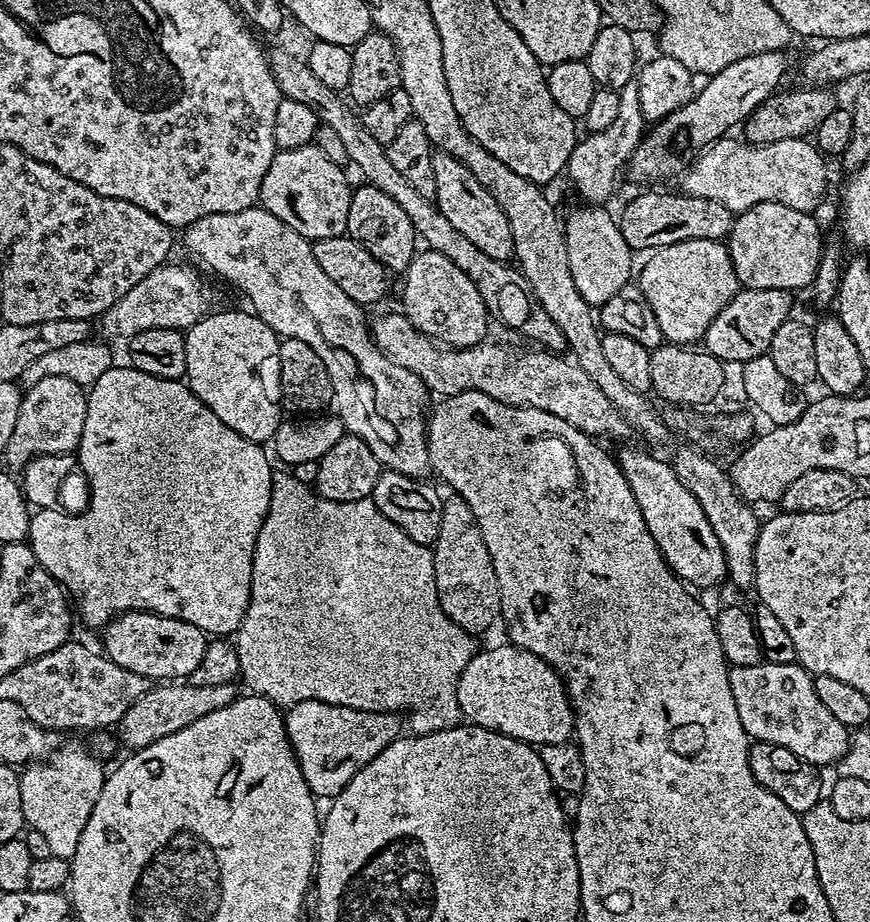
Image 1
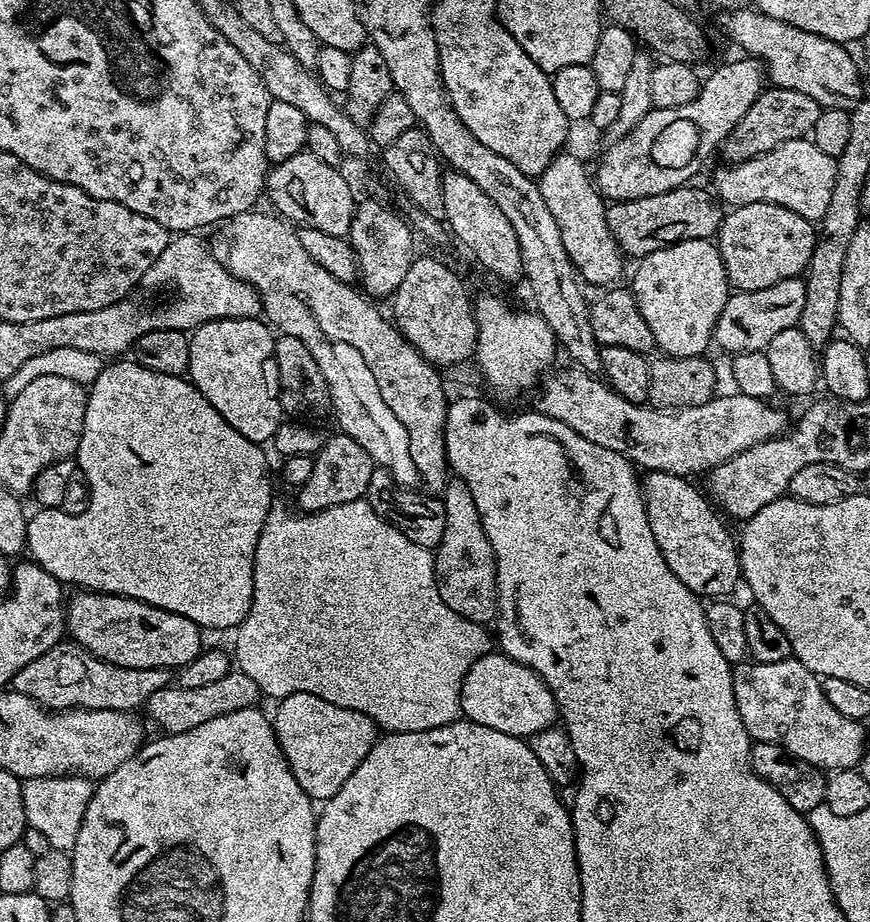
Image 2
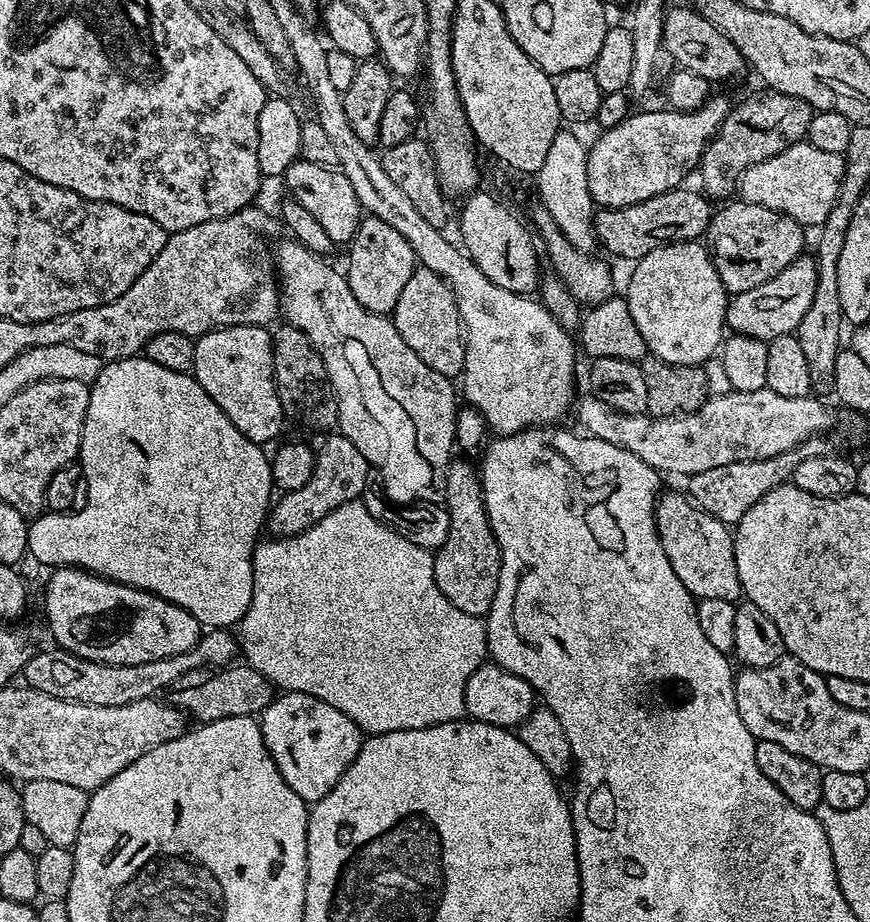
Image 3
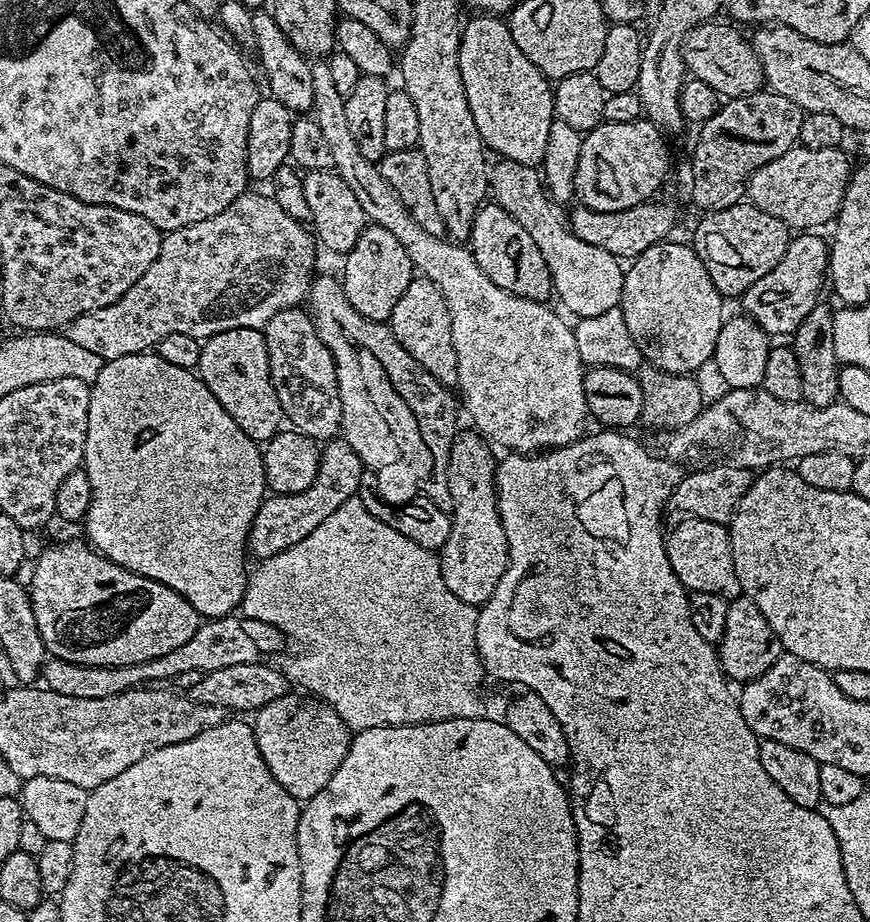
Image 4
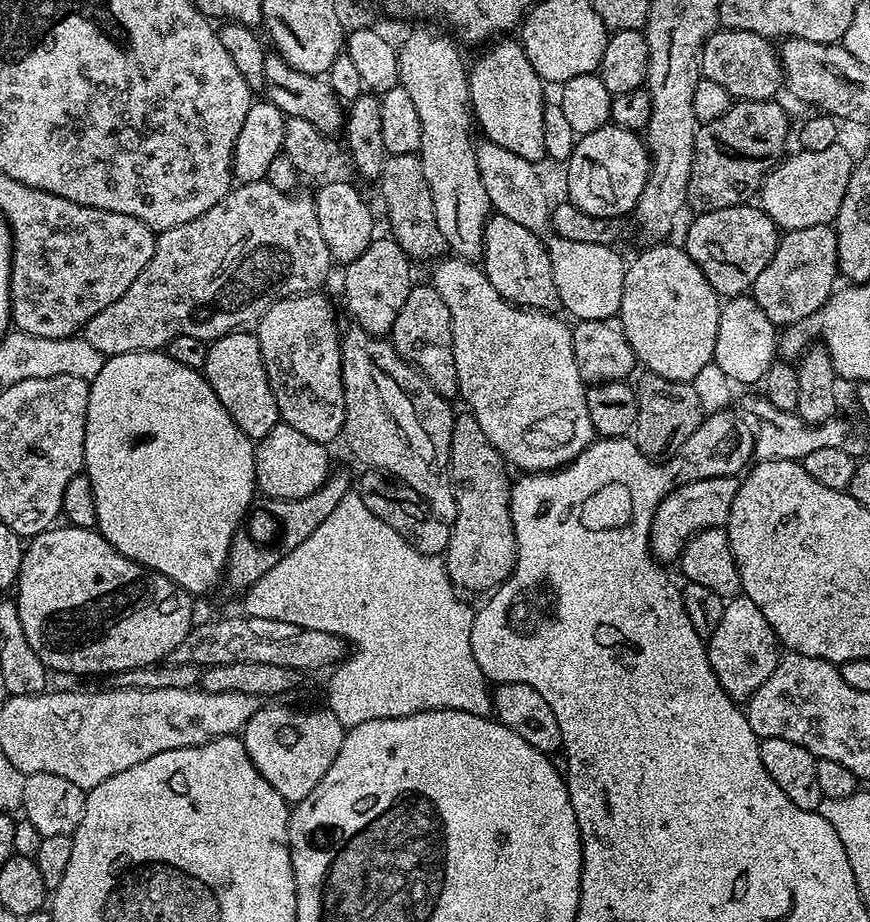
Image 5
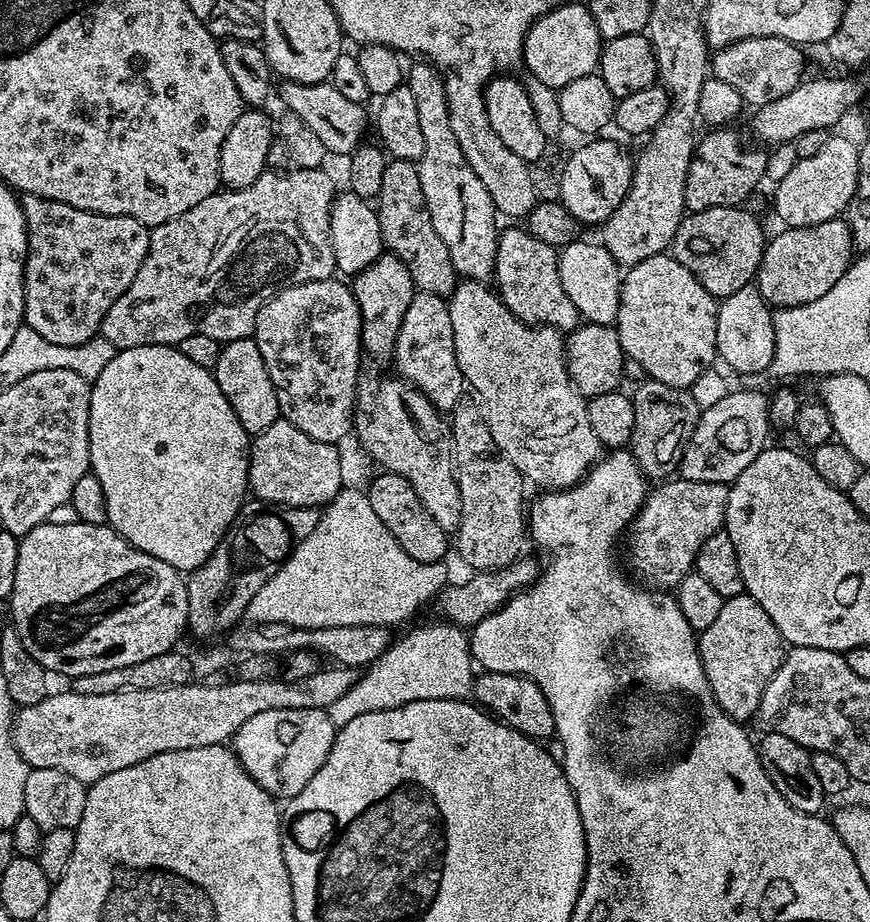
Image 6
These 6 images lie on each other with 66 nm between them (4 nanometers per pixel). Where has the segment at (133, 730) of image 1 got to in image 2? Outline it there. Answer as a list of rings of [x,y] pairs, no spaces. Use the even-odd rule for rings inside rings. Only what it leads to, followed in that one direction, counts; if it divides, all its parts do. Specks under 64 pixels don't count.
[[[231,670],[218,682],[207,683],[206,686],[184,689],[179,686],[169,686],[150,694],[146,705],[147,719],[160,727],[164,734],[194,730],[194,726],[202,726],[202,722],[211,722],[213,718],[222,718],[222,714],[234,714],[234,710],[255,708],[261,699],[262,689],[256,685],[254,678],[246,678],[238,670]]]

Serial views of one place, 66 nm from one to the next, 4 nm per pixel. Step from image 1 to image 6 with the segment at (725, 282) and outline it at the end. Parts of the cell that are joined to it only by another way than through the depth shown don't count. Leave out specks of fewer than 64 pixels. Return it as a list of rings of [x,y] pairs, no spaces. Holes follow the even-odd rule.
[[[671,254],[646,258],[623,273],[614,325],[622,350],[649,380],[691,389],[694,378],[717,363],[715,322],[718,300]]]

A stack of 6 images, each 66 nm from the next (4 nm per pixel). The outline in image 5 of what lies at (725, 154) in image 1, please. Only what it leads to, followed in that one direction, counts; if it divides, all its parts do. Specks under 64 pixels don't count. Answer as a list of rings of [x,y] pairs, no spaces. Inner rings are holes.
[[[840,142],[829,146],[826,150],[814,150],[813,152],[800,150],[797,153],[797,156],[790,157],[789,155],[781,159],[773,167],[772,171],[764,177],[758,193],[759,207],[764,209],[764,213],[776,223],[777,228],[790,232],[802,230],[806,226],[832,224],[835,221],[838,210],[842,206],[842,198],[846,198],[846,186],[850,182],[854,163],[854,156],[851,156]]]

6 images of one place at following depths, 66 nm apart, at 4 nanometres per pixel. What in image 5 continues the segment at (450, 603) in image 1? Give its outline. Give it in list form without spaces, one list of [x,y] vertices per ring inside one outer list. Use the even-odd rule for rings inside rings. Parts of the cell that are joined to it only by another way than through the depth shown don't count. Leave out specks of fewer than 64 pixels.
[[[471,414],[456,416],[456,425],[452,427],[452,463],[450,465],[452,482],[456,490],[456,519],[451,521],[450,542],[446,553],[448,577],[457,589],[469,588],[472,592],[495,590],[508,579],[516,564],[516,539],[514,526],[510,518],[508,499],[512,493],[513,481],[508,480],[509,465],[500,451],[482,434],[482,426]]]

